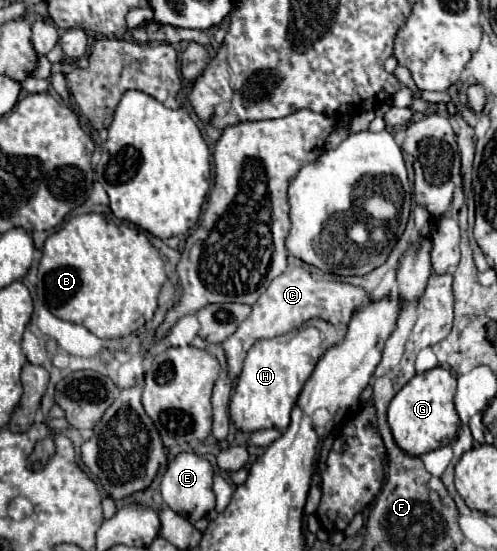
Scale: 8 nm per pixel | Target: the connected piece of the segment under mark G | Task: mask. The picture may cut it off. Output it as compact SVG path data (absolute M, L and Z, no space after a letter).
M435 366L429 372L415 374L401 392L395 394L395 398L389 404L389 426L393 432L395 442L407 452L407 454L423 454L441 446L447 446L457 428L461 426L457 410L453 406L457 378L449 368Z

